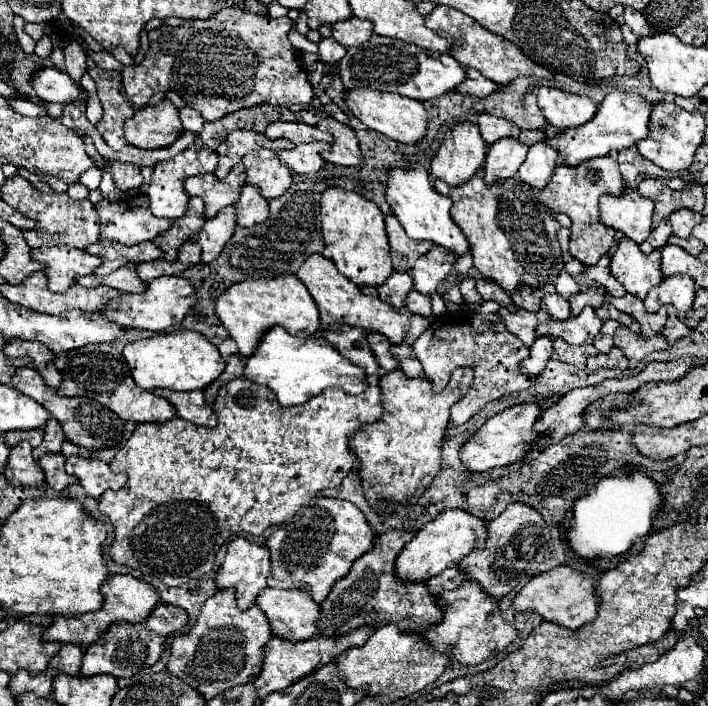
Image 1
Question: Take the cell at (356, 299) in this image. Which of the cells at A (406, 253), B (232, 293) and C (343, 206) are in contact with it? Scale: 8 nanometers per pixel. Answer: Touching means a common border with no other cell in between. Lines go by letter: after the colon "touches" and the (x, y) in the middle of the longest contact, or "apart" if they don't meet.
A: apart
B: touches (311, 297)
C: touches (339, 271)

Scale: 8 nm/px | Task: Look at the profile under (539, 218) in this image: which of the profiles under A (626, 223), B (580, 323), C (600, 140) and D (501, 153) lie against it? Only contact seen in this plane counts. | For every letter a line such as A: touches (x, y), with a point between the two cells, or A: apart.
A: apart
B: apart
C: apart
D: touches (494, 182)

